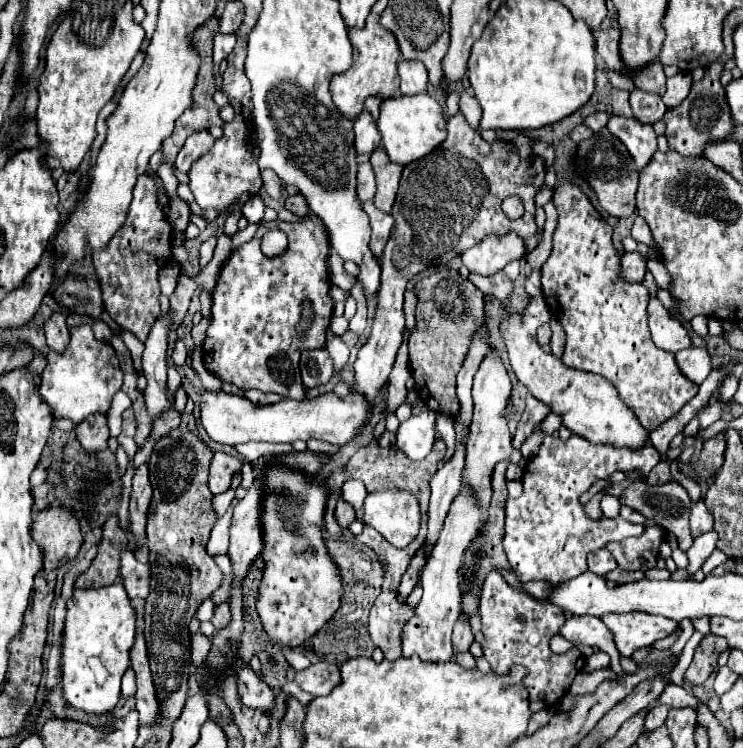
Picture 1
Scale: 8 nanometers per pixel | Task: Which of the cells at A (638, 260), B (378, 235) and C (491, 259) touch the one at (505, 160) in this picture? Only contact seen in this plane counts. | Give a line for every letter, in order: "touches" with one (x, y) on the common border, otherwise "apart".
A: apart
B: touches (390, 234)
C: touches (490, 234)

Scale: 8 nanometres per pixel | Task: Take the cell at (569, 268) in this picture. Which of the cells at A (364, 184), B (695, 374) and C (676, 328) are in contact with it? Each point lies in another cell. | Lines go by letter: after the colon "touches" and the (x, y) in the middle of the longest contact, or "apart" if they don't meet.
A: apart
B: touches (682, 372)
C: touches (650, 332)

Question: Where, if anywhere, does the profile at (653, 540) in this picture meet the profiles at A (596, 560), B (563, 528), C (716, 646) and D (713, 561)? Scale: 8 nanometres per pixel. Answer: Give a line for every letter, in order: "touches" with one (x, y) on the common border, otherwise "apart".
A: touches (611, 556)
B: touches (625, 537)
C: apart
D: apart

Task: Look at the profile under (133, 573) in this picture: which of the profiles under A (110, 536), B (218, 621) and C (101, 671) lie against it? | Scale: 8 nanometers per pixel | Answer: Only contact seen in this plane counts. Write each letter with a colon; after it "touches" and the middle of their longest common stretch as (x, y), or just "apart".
A: touches (119, 563)
B: apart
C: touches (124, 588)

